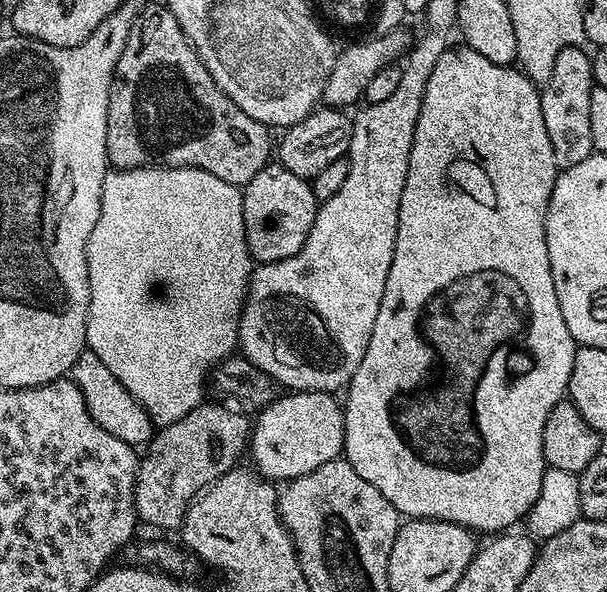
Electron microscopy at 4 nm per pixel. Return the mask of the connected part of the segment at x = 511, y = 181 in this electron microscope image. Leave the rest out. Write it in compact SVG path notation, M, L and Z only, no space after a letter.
M465 46L447 47L424 90L424 106L420 106L420 118L412 138L408 178L404 182L404 194L400 194L396 250L392 254L388 282L384 282L380 314L376 314L368 350L364 350L364 358L350 379L350 393L344 405L344 459L364 482L376 486L403 517L452 522L475 534L502 534L513 529L521 516L522 519L529 517L530 507L540 498L540 486L548 467L544 458L544 426L554 407L567 395L579 349L568 330L568 322L564 322L564 314L560 314L556 286L552 286L552 266L548 262L546 211L559 171L548 129L544 127L539 85L532 83L517 67L488 62L488 58L476 54L476 50Z

